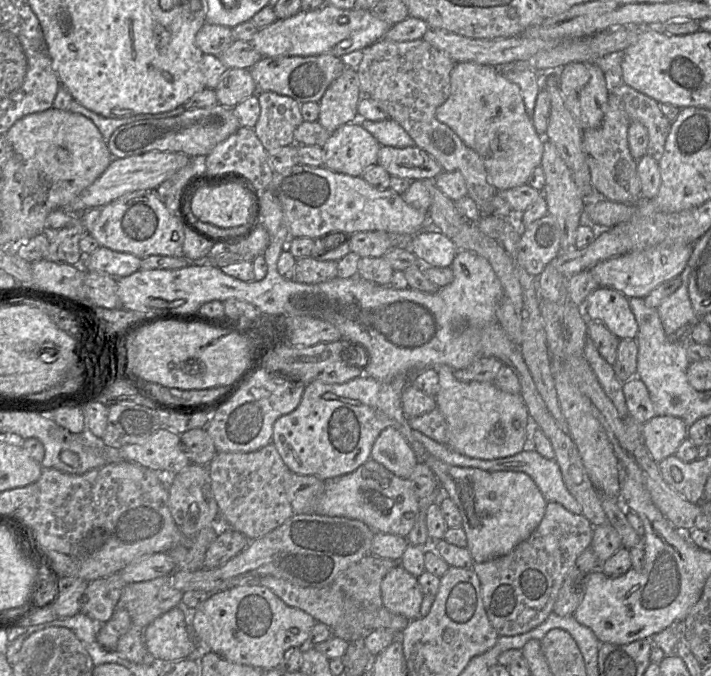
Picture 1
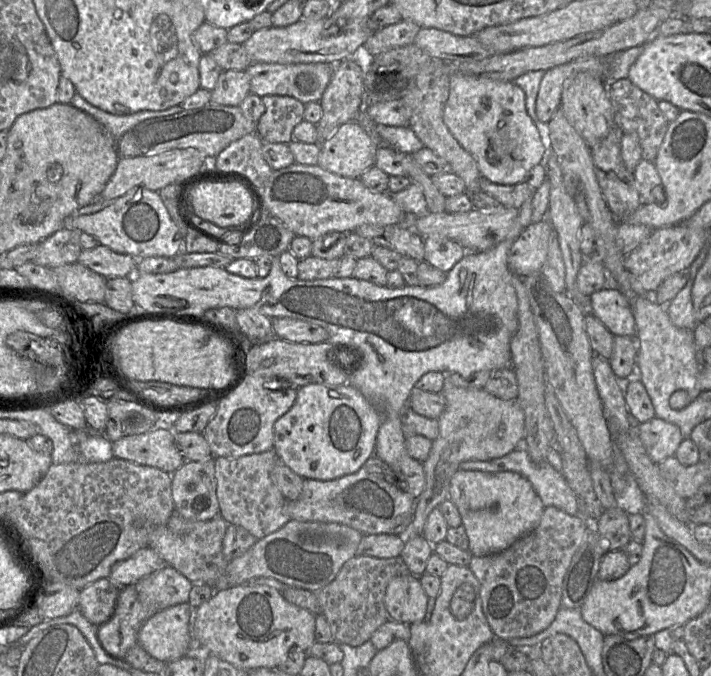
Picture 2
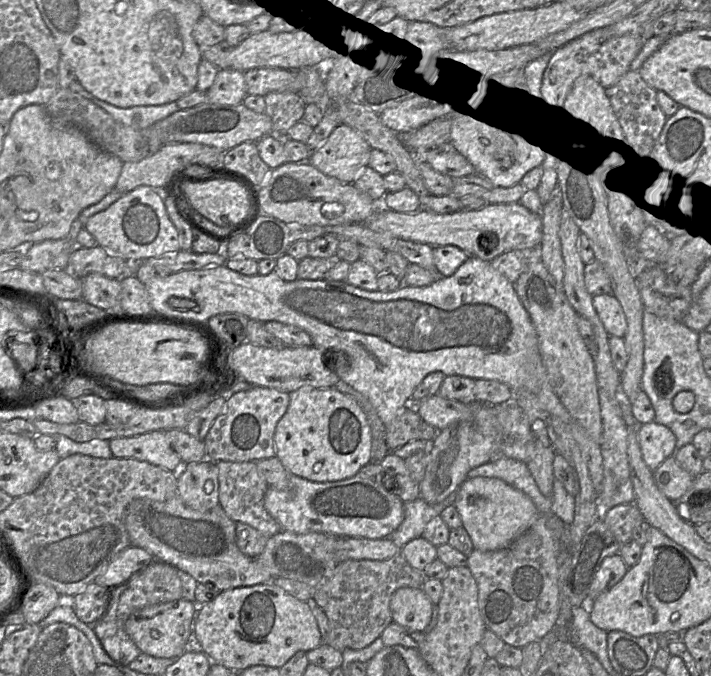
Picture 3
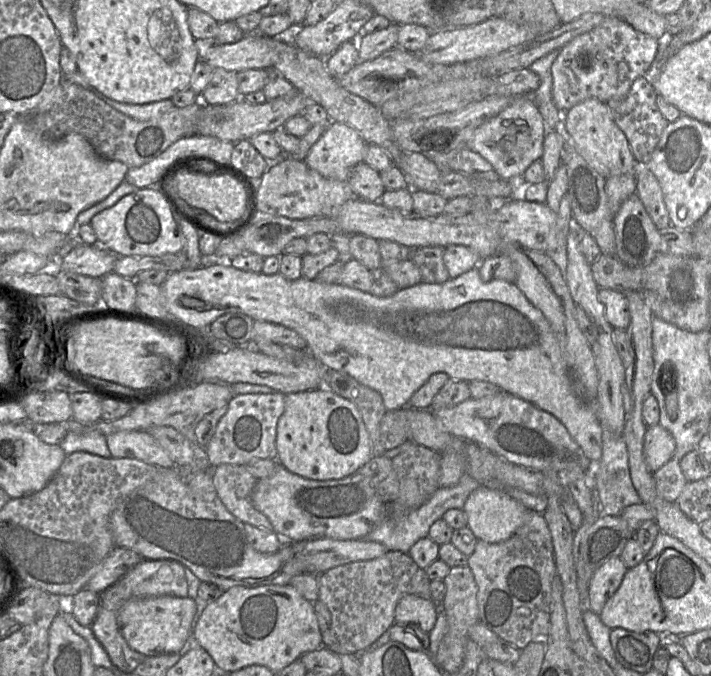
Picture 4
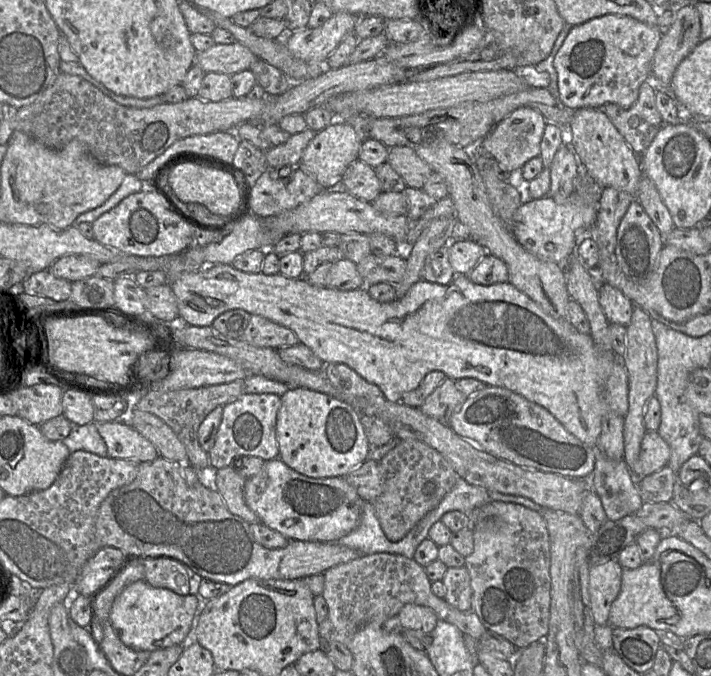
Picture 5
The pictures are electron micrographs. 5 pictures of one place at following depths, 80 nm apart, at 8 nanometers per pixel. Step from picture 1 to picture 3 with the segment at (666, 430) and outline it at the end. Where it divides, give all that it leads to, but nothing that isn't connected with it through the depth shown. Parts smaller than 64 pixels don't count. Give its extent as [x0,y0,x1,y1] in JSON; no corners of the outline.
[637,421,677,471]

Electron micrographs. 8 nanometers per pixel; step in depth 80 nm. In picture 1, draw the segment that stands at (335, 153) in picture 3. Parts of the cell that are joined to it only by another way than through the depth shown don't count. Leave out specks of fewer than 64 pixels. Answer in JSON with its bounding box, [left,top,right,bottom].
[324,123,380,177]

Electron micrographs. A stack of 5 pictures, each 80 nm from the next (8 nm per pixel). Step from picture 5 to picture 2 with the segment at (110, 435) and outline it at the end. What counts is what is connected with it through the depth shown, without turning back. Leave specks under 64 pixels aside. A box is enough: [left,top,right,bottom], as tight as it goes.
[112,427,185,474]

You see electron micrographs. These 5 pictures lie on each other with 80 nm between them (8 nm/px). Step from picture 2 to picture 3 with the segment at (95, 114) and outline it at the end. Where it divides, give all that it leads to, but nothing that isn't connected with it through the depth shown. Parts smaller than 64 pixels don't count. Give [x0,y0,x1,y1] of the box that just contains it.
[68,79,180,130]

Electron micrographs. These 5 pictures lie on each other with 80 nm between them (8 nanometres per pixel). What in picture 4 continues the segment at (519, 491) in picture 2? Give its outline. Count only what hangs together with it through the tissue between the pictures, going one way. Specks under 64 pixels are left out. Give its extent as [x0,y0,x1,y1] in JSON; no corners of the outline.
[462,485,528,543]

